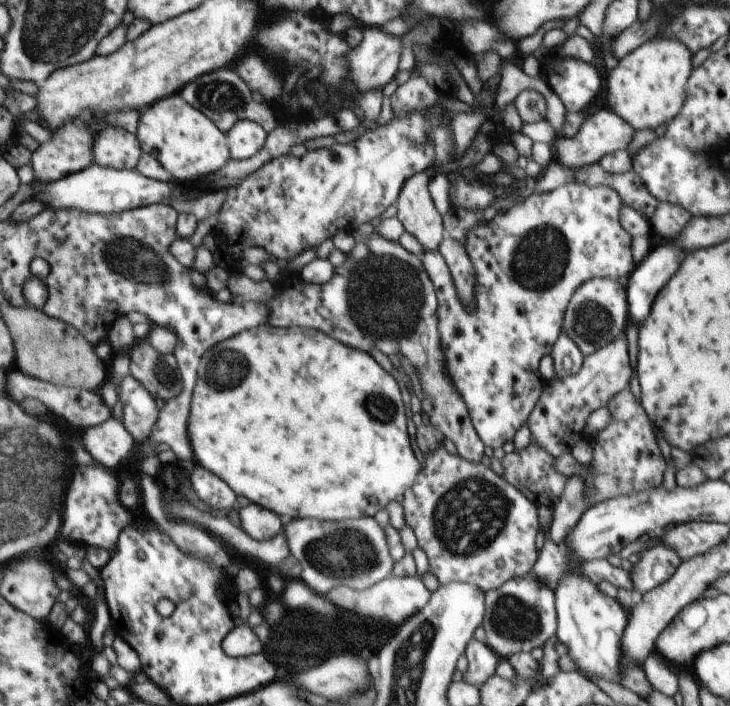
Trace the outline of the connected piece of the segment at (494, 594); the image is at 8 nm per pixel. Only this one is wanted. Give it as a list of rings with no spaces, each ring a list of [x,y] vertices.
[[[533,571],[528,576],[518,576],[509,580],[500,588],[486,593],[486,608],[490,608],[490,616],[486,616],[486,624],[482,624],[486,633],[487,645],[503,660],[514,655],[530,653],[534,648],[542,647],[547,640],[557,634],[559,616],[557,612],[557,596],[549,585],[542,584]]]

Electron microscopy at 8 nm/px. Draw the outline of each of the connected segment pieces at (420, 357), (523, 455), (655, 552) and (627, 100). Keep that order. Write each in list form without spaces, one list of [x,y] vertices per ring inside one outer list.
[[[376,231],[370,240],[355,242],[352,252],[345,256],[342,266],[334,269],[334,278],[324,284],[306,282],[298,275],[284,278],[281,274],[278,284],[284,280],[290,292],[276,292],[267,302],[274,314],[270,326],[318,328],[320,332],[330,332],[334,340],[350,344],[350,348],[362,348],[369,353],[376,346],[386,355],[406,356],[425,394],[421,413],[430,418],[430,426],[438,428],[445,438],[454,442],[458,455],[480,464],[490,451],[478,436],[469,409],[448,376],[440,348],[436,292],[422,262],[415,254],[410,254],[406,244],[386,240]]]
[[[533,440],[530,446],[515,449],[512,453],[506,453],[501,461],[504,468],[505,479],[509,481],[514,488],[521,489],[526,492],[526,496],[537,504],[542,504],[542,507],[554,508],[561,500],[561,496],[565,492],[565,486],[568,482],[568,477],[559,473],[556,469],[556,457],[541,445],[536,444]]]
[[[664,544],[650,548],[641,555],[640,560],[633,564],[634,568],[630,572],[634,594],[637,597],[666,582],[683,561],[672,548],[666,548]]]
[[[654,37],[619,59],[608,76],[608,104],[622,120],[638,130],[654,130],[658,124],[671,122],[685,108],[689,79],[692,78],[693,51],[676,38]]]

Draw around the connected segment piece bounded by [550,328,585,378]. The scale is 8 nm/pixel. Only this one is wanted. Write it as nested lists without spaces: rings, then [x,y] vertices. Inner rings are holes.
[[[564,328],[550,355],[553,358],[554,372],[558,378],[578,374],[585,357],[578,345],[566,334]]]

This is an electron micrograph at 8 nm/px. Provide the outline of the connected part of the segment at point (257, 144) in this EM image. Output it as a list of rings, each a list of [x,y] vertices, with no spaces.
[[[244,119],[236,122],[226,135],[234,160],[244,160],[254,156],[264,146],[267,132],[257,122]]]

